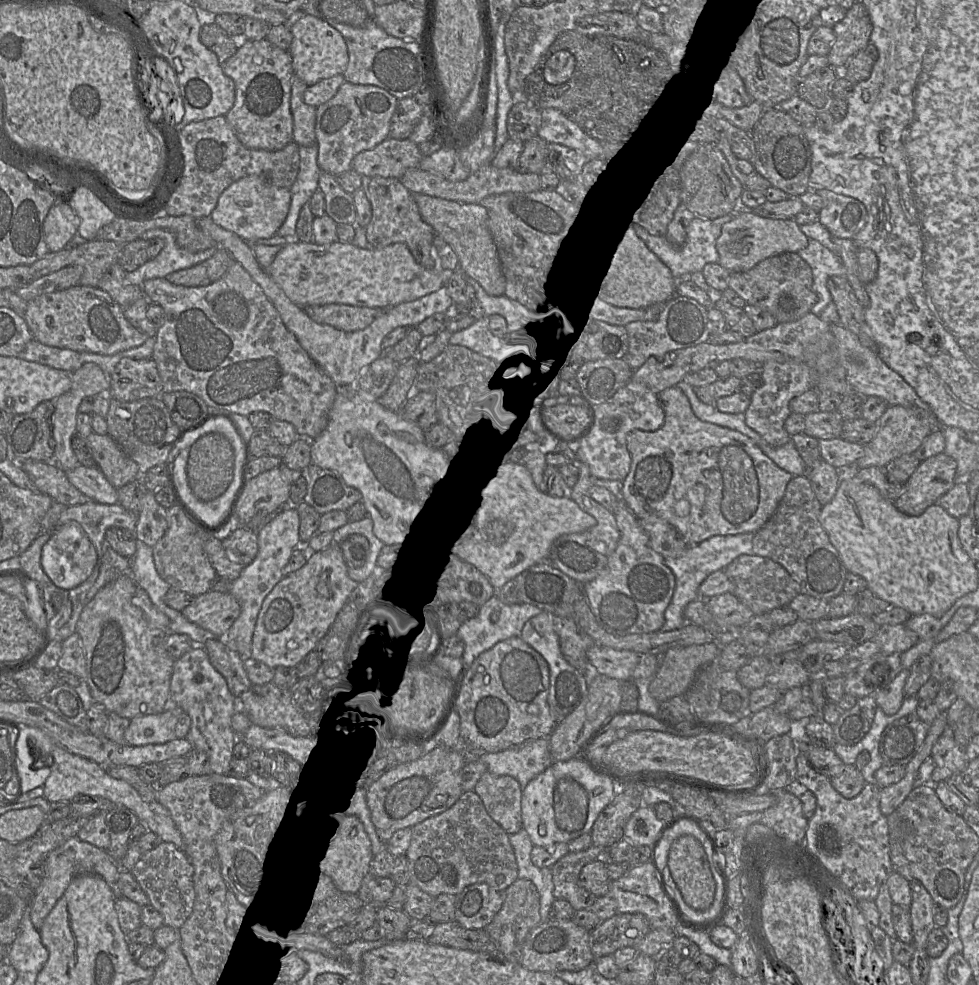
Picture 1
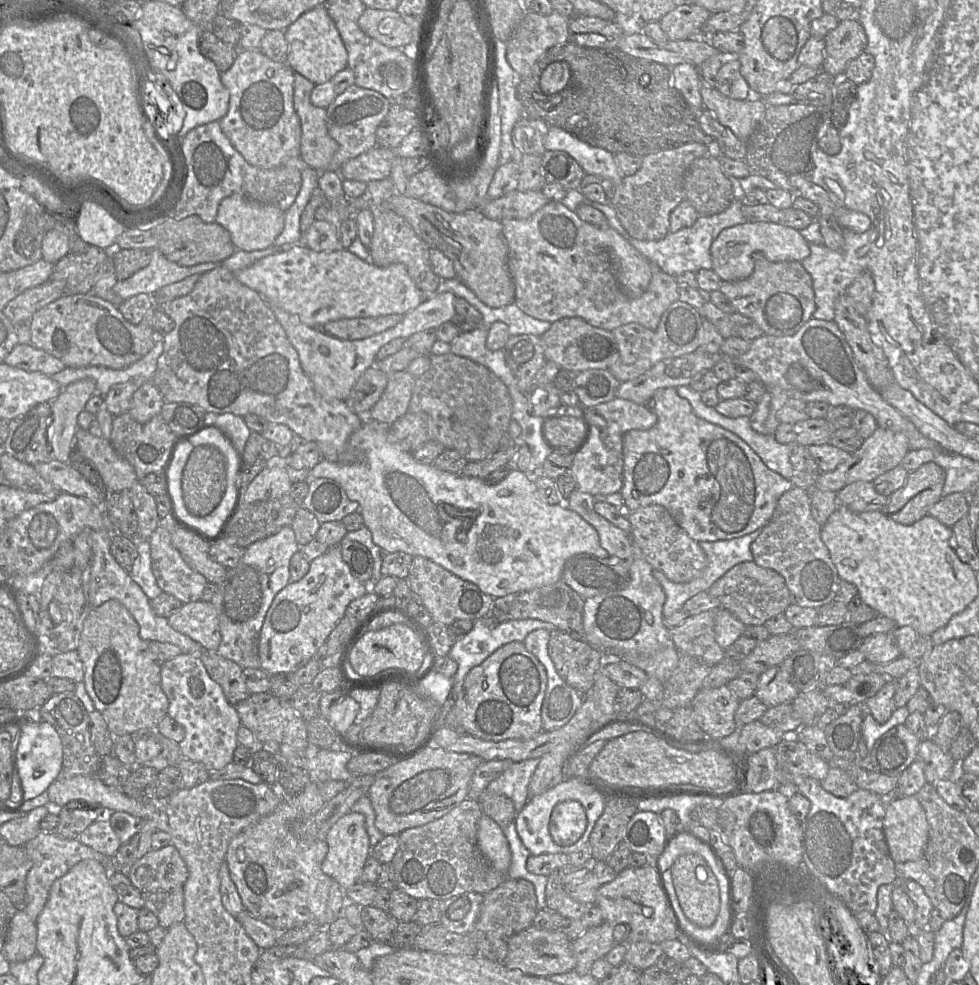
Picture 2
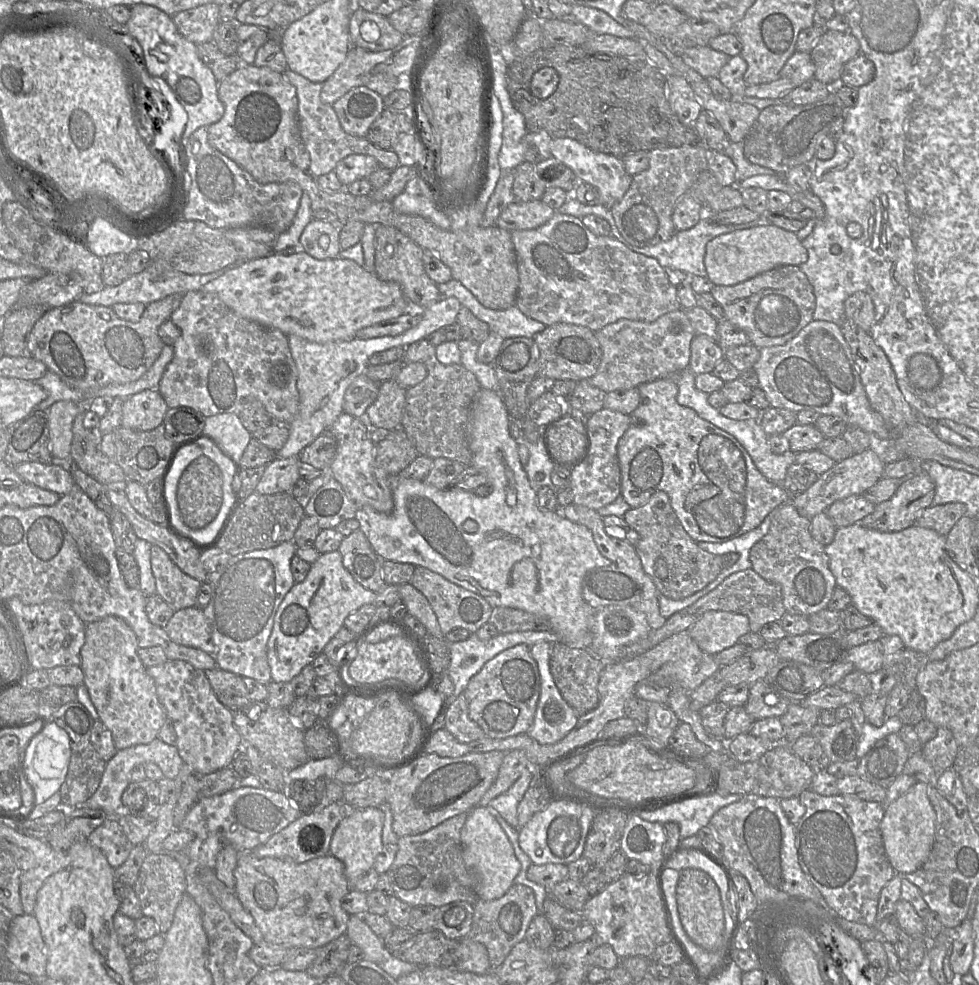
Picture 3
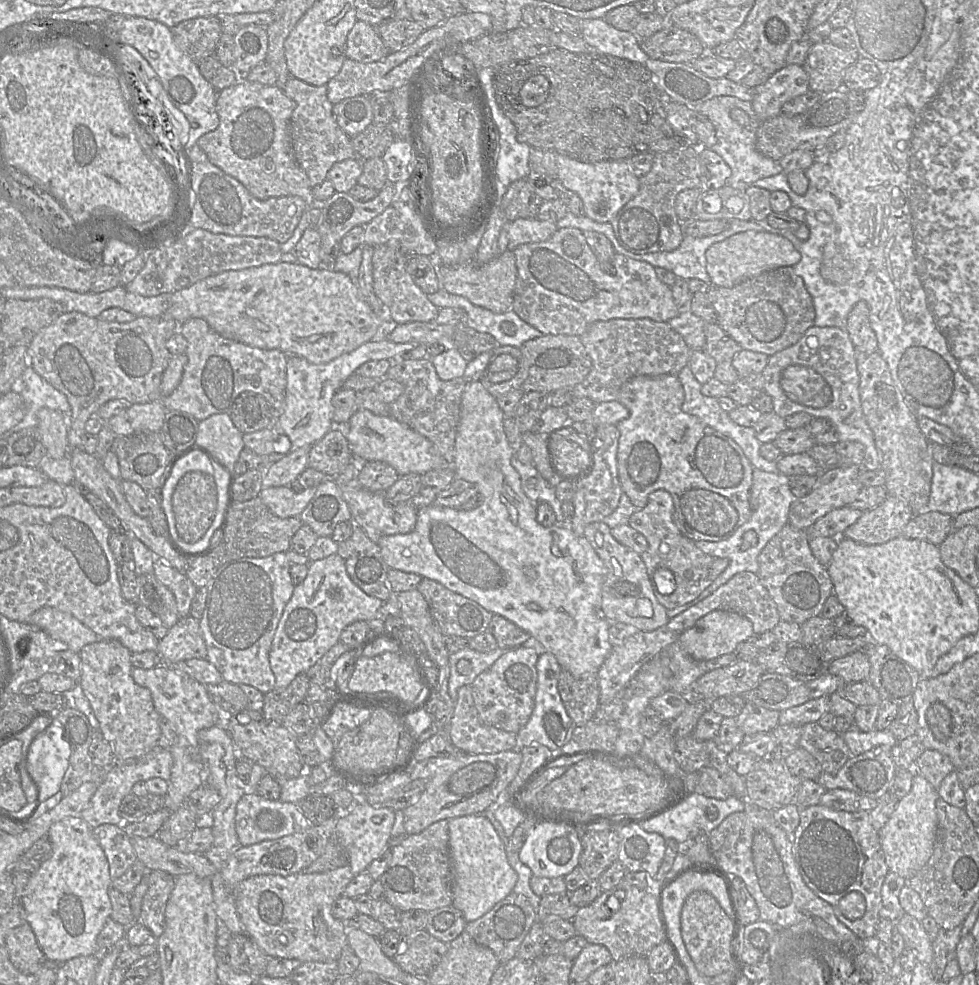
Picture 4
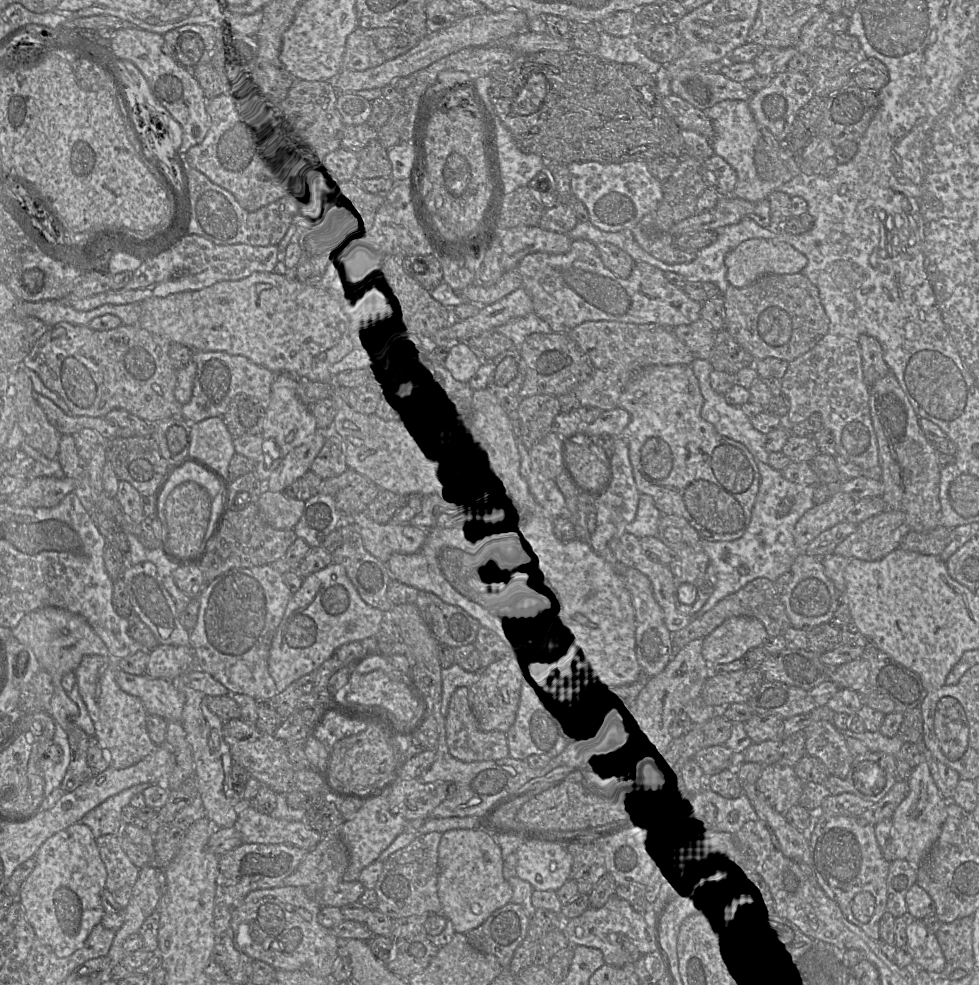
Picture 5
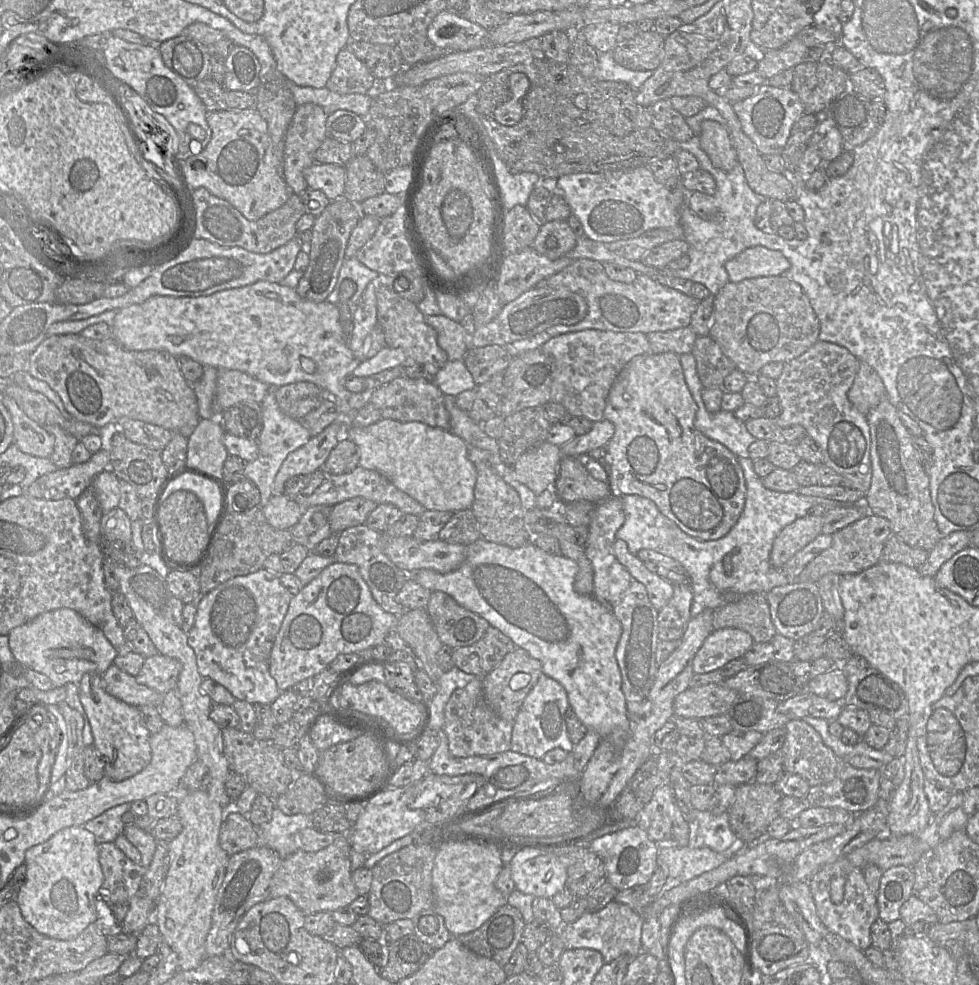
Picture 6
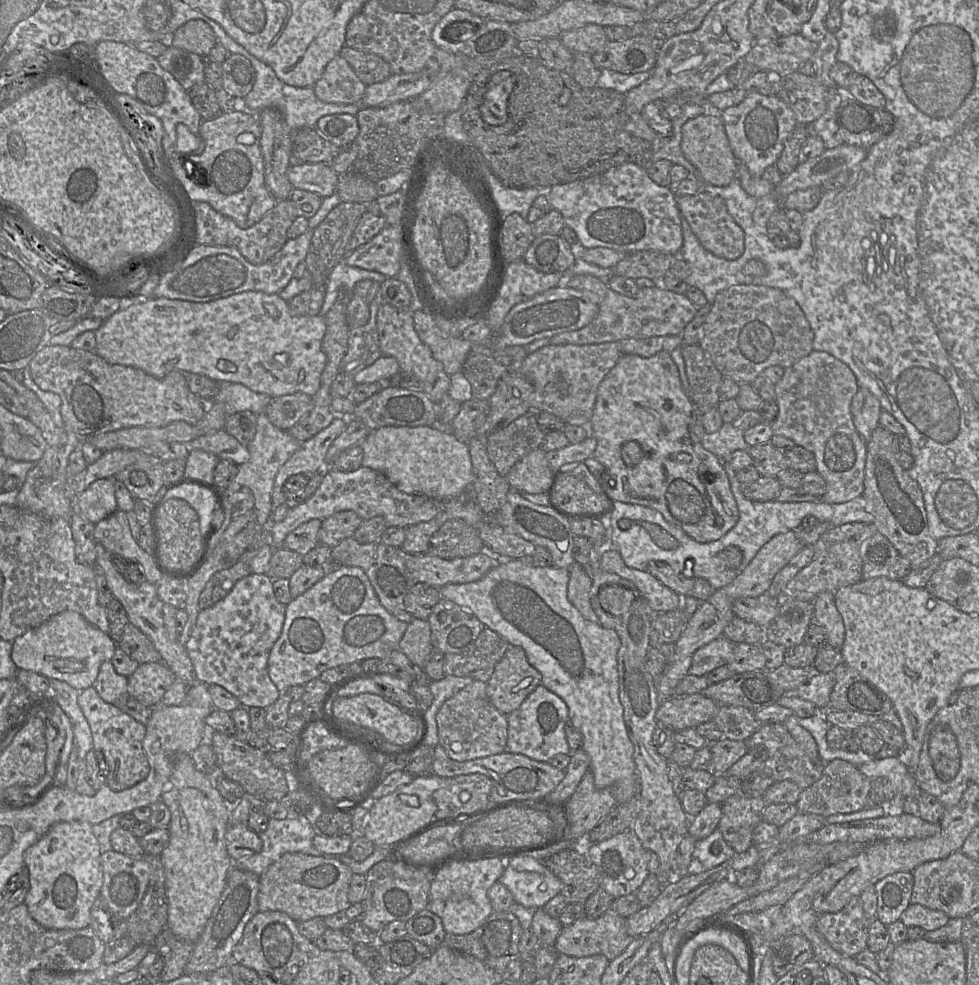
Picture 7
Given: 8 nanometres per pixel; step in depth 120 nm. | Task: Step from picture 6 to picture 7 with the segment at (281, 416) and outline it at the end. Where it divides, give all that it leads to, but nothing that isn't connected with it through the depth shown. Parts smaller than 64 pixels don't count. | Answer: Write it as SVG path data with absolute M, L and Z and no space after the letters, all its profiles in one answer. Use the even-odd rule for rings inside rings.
M264 412L257 415L256 433L253 440L248 444L247 449L250 454L250 459L247 463L238 466L238 473L234 480L230 483L227 489L222 491L222 505L224 511L224 521L221 528L212 536L208 555L212 553L217 544L222 539L225 530L232 521L232 511L229 503L229 496L240 490L242 487L248 487L252 491L255 499L254 511L257 522L268 527L271 523L272 506L272 490L277 472L282 465L294 454L299 448L300 443L293 438L287 431L283 431L275 427L267 418Z

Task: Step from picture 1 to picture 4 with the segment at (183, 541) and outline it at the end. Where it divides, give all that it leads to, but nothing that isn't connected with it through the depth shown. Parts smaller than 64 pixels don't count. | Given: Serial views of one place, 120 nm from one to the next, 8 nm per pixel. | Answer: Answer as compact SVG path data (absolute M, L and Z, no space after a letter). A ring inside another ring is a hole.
M154 554L154 575L174 595L180 618L190 615L192 601L198 588L185 575Z

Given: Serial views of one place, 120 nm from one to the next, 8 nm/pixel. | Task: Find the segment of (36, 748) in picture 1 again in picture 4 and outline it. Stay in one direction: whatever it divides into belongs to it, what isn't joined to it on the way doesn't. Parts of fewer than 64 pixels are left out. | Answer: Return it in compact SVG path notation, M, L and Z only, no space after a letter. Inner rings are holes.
M59 723L54 735L50 738L47 732L38 735L28 750L26 767L39 786L39 800L44 802L60 791L62 780L68 770L71 757L71 746L64 738Z

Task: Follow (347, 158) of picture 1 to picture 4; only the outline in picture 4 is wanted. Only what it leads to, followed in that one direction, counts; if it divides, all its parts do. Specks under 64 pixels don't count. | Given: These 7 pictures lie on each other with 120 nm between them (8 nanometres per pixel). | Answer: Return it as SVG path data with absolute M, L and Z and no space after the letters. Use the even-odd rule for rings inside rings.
M367 95L346 98L333 104L332 110L337 124L350 137L361 133L373 120L372 106Z

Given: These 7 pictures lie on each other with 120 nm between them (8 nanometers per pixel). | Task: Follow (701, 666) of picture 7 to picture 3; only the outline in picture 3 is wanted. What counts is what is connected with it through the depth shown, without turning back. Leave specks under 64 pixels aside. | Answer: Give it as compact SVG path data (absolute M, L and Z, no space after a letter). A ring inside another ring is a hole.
M708 611L696 618L688 632L702 651L714 656L750 632L749 619L730 611Z

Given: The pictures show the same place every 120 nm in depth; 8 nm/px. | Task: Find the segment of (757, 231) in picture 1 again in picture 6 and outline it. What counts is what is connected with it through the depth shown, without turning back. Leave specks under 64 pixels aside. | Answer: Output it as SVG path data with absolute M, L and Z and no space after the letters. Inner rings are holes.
M764 246L747 248L725 264L731 282L784 275L790 267L789 260L780 251Z

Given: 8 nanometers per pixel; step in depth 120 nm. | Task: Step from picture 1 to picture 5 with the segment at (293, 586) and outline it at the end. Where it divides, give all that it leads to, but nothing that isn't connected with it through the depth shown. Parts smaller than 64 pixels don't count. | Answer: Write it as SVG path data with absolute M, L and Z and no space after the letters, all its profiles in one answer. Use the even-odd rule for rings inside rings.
M332 562L304 577L300 589L292 594L269 652L269 673L278 693L317 670L340 646L376 636L383 619L384 612L361 598L341 564Z

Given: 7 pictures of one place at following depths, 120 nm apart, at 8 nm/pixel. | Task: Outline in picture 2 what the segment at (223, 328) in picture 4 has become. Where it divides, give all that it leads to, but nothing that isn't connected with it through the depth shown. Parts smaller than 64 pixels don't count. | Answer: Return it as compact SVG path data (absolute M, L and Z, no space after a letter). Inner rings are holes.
M291 243L291 244L298 244L298 245L295 245L294 247L292 247L286 252L279 252L277 254L264 257L260 259L259 261L255 262L253 265L233 273L236 279L241 284L259 293L260 296L262 296L262 298L269 305L276 305L289 313L297 315L300 318L302 323L310 327L320 328L320 326L326 324L327 322L344 319L344 318L379 317L379 316L390 315L390 314L404 315L407 312L416 308L418 305L420 305L423 301L426 300L426 296L415 285L414 281L408 274L406 266L402 263L393 263L385 267L378 267L374 265L372 262L366 262L360 259L358 256L351 253L347 249L315 252L311 250L310 248L308 248L307 246L305 246L303 243Z

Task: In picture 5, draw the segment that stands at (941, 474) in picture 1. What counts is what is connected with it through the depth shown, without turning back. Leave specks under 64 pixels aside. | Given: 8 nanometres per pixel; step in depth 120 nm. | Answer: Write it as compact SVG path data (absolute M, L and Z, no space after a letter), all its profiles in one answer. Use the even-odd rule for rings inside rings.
M886 509L858 524L854 532L834 548L833 554L847 559L880 560L899 547L908 531L905 513Z

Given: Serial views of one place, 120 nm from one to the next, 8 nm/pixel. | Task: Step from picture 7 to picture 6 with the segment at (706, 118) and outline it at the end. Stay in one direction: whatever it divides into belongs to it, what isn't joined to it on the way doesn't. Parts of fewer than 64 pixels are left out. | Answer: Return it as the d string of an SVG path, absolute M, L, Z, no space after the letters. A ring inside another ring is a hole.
M713 120L703 121L699 141L716 168L728 172L738 164L737 153L726 125Z

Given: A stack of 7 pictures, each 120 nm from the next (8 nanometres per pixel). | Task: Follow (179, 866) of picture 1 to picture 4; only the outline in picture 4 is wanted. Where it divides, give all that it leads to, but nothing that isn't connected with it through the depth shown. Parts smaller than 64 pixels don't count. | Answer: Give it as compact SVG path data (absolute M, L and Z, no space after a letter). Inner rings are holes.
M161 871L148 872L148 890L143 898L140 922L159 938L165 930L165 910L175 885L175 876Z

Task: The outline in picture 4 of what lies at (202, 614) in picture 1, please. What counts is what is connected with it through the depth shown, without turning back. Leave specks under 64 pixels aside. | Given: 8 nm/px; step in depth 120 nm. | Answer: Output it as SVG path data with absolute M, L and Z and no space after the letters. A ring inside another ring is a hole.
M191 615L181 617L159 641L157 654L161 663L192 658L207 658L207 647L200 628L200 620Z

